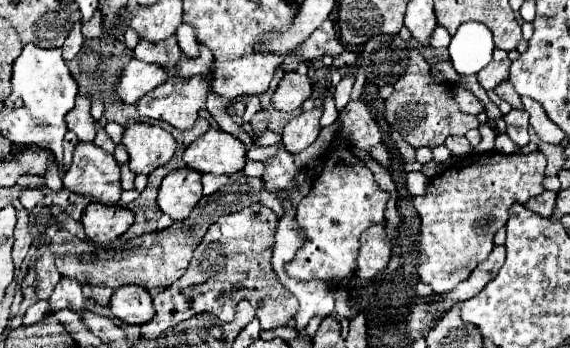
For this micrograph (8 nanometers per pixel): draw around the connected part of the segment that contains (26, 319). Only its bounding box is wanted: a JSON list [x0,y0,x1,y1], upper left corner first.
[22,300,52,325]

